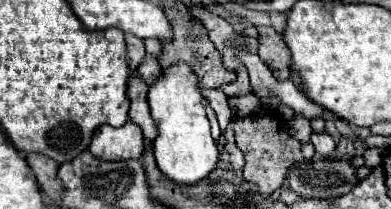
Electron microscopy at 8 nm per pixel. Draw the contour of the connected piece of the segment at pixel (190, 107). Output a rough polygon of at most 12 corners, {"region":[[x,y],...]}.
{"region":[[187,63],[149,87],[155,159],[179,185],[219,161]]}

